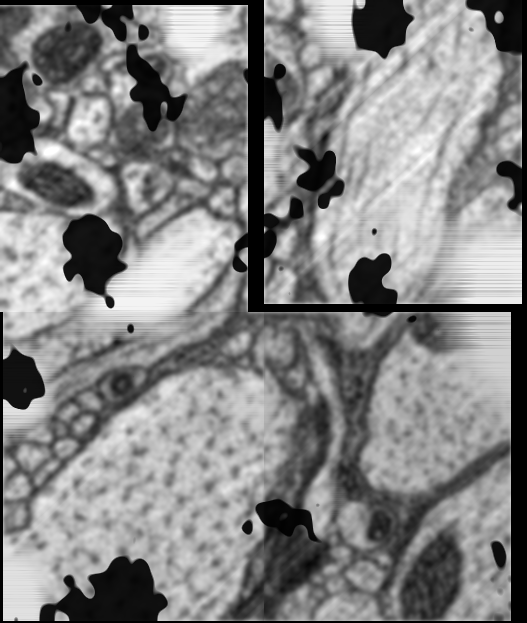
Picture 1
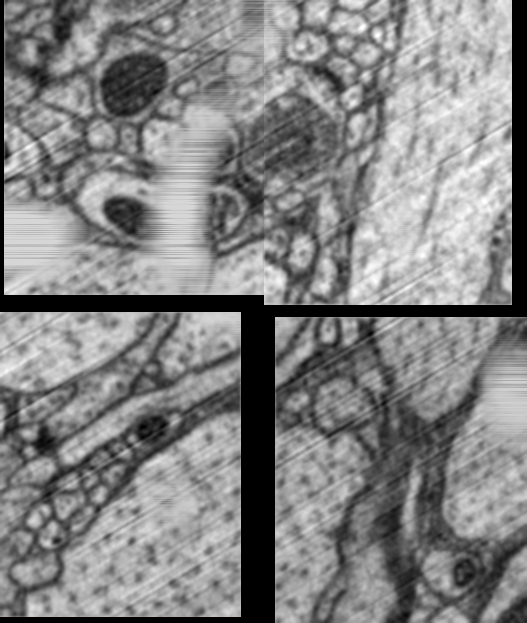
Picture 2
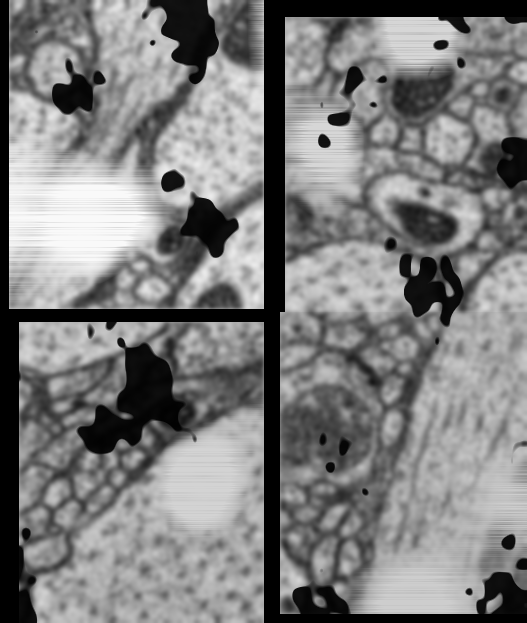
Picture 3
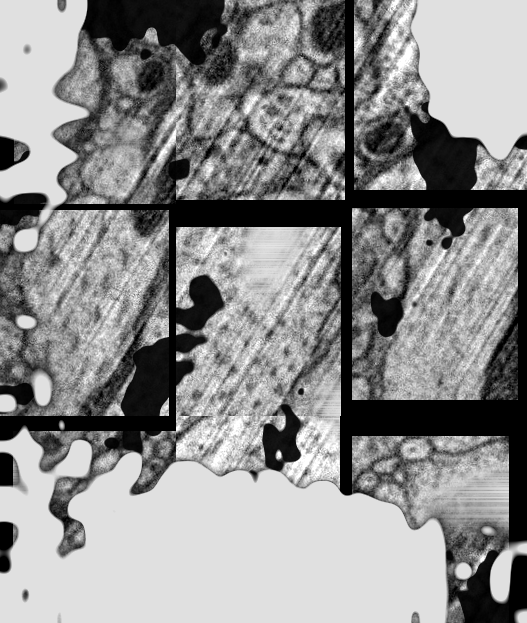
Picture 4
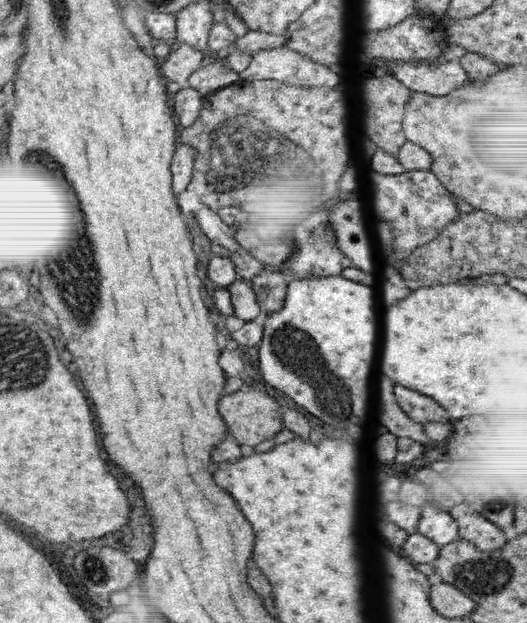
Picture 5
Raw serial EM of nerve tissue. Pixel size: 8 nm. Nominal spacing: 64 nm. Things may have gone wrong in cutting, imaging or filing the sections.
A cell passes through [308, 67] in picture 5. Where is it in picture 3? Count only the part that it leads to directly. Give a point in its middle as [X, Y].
[296, 354]

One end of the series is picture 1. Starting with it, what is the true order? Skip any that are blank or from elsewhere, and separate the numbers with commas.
1, 2, 3, 4, 5

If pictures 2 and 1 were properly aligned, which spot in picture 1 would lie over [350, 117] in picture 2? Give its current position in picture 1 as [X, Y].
[315, 74]

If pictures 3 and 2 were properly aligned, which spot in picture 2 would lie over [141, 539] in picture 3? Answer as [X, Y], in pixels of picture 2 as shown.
[127, 556]

